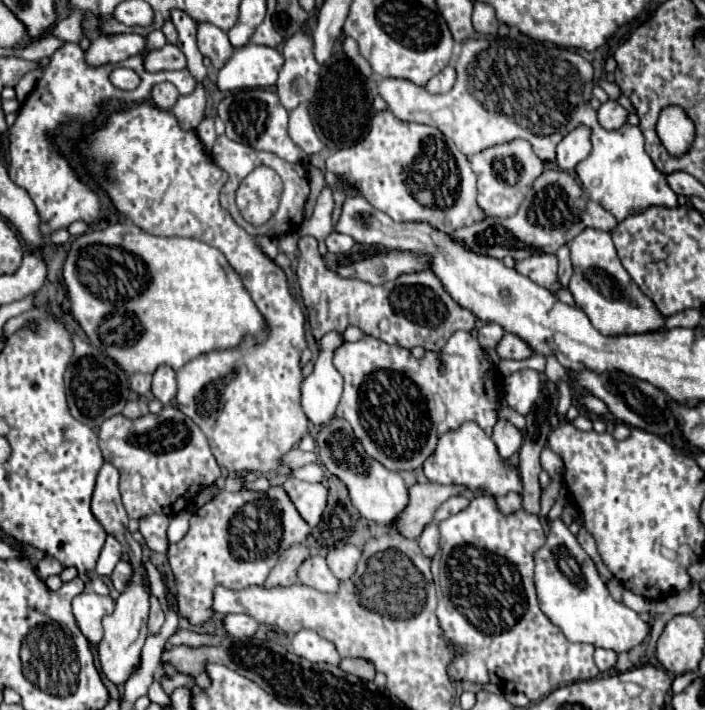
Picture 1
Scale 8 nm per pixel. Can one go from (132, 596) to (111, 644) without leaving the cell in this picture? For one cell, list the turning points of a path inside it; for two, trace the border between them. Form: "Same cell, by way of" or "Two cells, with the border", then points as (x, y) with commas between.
Same cell, by way of (124, 625)

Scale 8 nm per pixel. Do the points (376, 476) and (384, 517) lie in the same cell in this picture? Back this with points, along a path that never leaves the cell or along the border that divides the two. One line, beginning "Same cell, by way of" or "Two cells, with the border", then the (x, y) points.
Same cell, by way of (380, 497)

